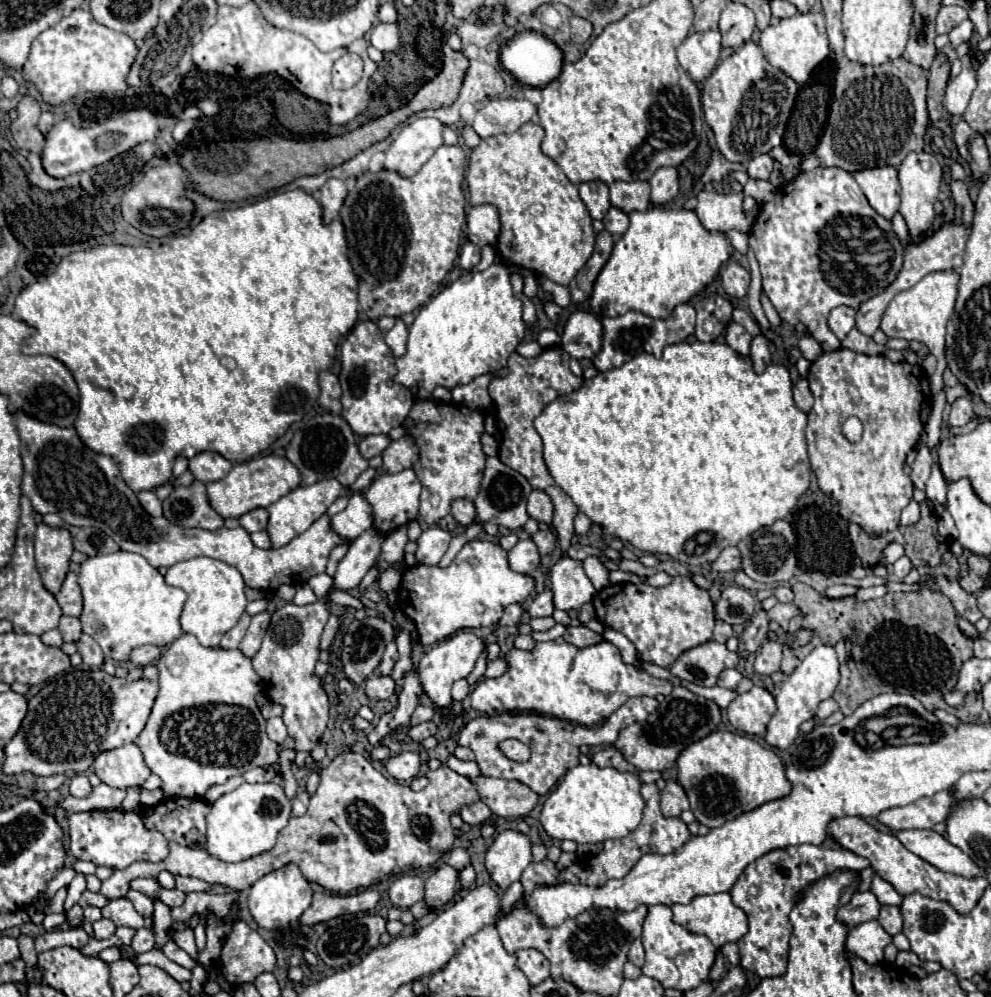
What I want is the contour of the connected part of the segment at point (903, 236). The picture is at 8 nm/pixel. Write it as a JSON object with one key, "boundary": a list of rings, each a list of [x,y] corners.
{"boundary":[[[896,213],[894,217],[892,217],[892,225],[894,225],[894,231],[896,231],[896,235],[900,237],[900,241],[908,241],[910,239],[910,233],[908,233],[908,227],[906,227],[906,221],[904,221],[904,217],[900,215],[900,213]]]}

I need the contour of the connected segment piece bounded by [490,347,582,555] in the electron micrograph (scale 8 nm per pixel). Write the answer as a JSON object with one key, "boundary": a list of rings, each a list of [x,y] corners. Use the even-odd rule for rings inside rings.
{"boundary":[[[560,347],[544,349],[534,359],[526,359],[518,353],[512,353],[508,359],[508,371],[510,373],[506,377],[494,377],[490,381],[490,397],[492,397],[494,407],[496,407],[496,425],[498,425],[498,431],[502,435],[498,457],[504,465],[508,465],[514,471],[518,471],[520,475],[524,475],[534,489],[542,489],[550,495],[550,499],[554,503],[552,525],[558,533],[558,543],[560,543],[562,555],[566,555],[566,551],[570,547],[570,539],[574,535],[572,521],[574,521],[578,507],[554,483],[550,471],[544,463],[544,457],[542,457],[542,439],[534,429],[534,419],[542,413],[542,409],[548,403],[552,403],[554,399],[558,399],[562,395],[574,393],[578,387],[582,387],[582,379],[572,375],[572,371],[568,367],[568,359],[570,359],[570,355],[566,355],[566,351],[562,351]]]}

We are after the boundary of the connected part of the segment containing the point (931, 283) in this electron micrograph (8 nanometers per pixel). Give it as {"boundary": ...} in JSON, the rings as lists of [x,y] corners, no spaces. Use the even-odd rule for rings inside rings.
{"boundary":[[[938,271],[938,273],[926,275],[914,287],[898,293],[890,301],[890,305],[884,313],[884,319],[880,323],[880,329],[888,337],[900,337],[900,339],[906,339],[906,341],[916,339],[916,341],[924,343],[930,349],[932,355],[938,357],[938,371],[930,377],[930,387],[932,387],[934,393],[944,389],[944,383],[942,383],[942,371],[946,369],[944,335],[946,335],[946,323],[950,321],[950,317],[954,313],[958,283],[960,283],[960,275],[956,271]]]}

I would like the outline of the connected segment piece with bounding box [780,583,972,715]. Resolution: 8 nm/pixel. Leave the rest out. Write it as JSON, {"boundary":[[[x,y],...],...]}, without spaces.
{"boundary":[[[794,583],[794,605],[798,605],[804,613],[804,617],[792,619],[788,631],[798,631],[798,629],[810,629],[814,633],[812,641],[802,645],[802,647],[790,647],[788,643],[784,645],[784,659],[782,659],[782,673],[790,675],[796,665],[812,651],[812,645],[820,643],[824,645],[834,645],[840,637],[848,637],[854,645],[852,649],[852,661],[840,667],[842,679],[838,689],[834,691],[834,699],[840,705],[840,711],[844,715],[850,715],[858,705],[864,701],[884,693],[884,691],[902,691],[910,693],[928,711],[934,709],[946,709],[946,703],[942,703],[942,691],[950,689],[954,685],[954,679],[958,679],[958,667],[962,667],[964,661],[972,657],[972,639],[966,637],[958,625],[956,625],[956,611],[950,603],[950,599],[944,593],[930,591],[930,589],[918,589],[918,591],[908,591],[908,593],[892,593],[888,591],[882,599],[872,599],[864,603],[856,603],[854,597],[842,597],[842,599],[828,599],[826,595],[814,591],[812,587],[804,583]]]}

